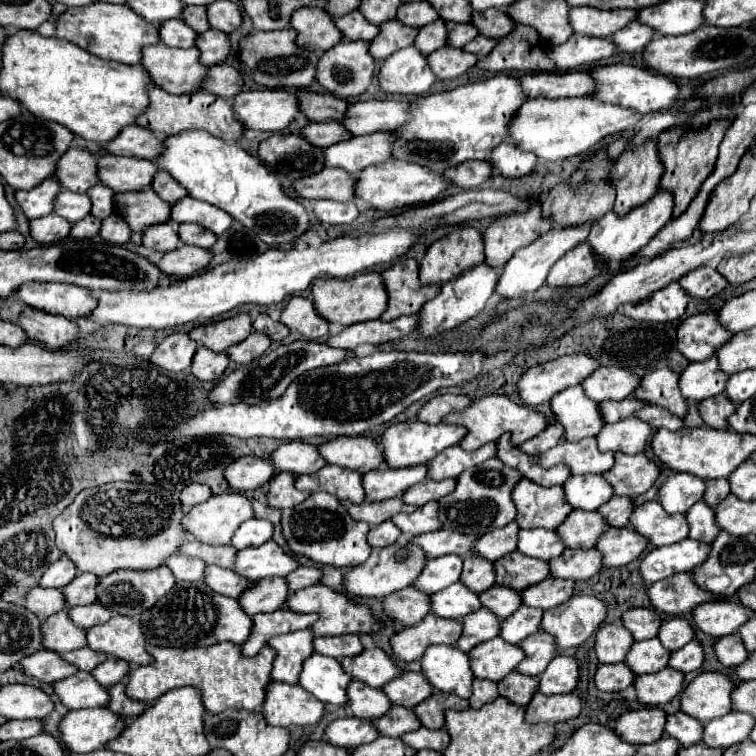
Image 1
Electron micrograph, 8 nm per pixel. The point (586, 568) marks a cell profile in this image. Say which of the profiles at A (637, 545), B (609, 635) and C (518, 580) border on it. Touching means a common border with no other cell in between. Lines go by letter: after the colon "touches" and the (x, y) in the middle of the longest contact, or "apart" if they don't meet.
A: touches (601, 555)
B: apart
C: touches (549, 567)

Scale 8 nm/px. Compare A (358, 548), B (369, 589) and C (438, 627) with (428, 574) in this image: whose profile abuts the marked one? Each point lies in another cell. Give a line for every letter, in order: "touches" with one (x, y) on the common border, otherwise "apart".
A: apart
B: touches (421, 572)
C: apart

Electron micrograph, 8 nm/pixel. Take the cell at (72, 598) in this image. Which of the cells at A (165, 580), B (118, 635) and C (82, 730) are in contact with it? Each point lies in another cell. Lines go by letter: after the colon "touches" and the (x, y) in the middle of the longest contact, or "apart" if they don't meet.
A: touches (97, 589)
B: apart
C: apart

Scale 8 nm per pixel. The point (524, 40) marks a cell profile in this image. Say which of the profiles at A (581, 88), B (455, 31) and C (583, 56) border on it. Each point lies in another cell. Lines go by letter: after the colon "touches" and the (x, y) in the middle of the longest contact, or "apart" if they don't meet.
A: touches (538, 72)
B: apart
C: touches (550, 57)

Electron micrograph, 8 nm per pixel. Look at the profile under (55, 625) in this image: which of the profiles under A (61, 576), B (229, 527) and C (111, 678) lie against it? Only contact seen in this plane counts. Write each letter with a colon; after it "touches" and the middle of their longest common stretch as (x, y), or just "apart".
A: apart
B: apart
C: apart

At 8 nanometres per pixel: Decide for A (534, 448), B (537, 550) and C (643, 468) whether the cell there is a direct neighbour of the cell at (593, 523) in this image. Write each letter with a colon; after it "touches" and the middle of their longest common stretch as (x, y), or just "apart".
A: apart
B: touches (561, 539)
C: apart

